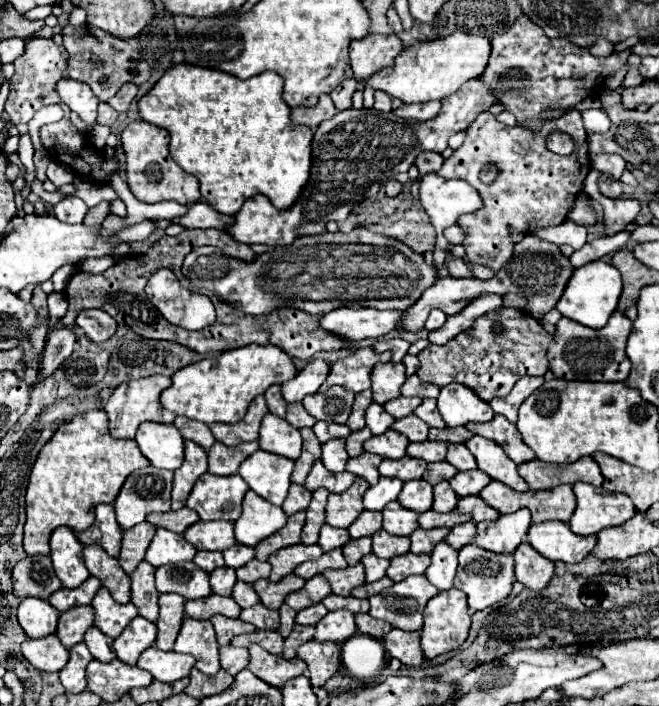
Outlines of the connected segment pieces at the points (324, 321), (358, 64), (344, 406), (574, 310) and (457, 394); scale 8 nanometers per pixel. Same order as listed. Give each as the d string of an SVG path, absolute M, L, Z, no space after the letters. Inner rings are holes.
M337 308L321 318L321 326L347 340L381 338L399 328L403 320L401 310L375 310L375 308Z
M367 34L361 40L353 40L349 46L351 68L355 80L367 80L375 72L393 64L395 56L403 50L403 44L397 34Z
M333 386L325 394L317 392L317 394L305 396L303 406L317 420L345 424L349 418L351 406L353 406L353 398L355 398L353 392L349 392L341 386Z
M593 260L581 268L577 268L577 272L573 272L573 280L569 280L565 294L561 296L561 300L557 302L557 310L561 312L561 316L575 320L583 326L589 328L603 328L609 320L609 316L617 310L617 302L621 296L621 274L615 272L615 268L603 260Z
M449 384L441 388L437 398L437 408L441 418L447 426L465 426L469 422L487 422L493 420L495 412L483 402L473 390L465 388L463 384Z

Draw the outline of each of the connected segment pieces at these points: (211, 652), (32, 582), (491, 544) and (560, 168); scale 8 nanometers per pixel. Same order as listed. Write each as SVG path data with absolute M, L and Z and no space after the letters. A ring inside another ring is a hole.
M185 618L179 630L179 636L175 640L173 652L191 654L197 660L195 668L207 676L213 676L221 668L219 666L219 646L215 640L213 624L209 620L199 622L193 618Z
M27 556L25 560L17 562L17 566L13 568L13 594L17 598L41 598L47 600L53 592L57 592L61 588L61 580L55 576L53 572L53 564L49 556Z
M529 510L513 512L509 516L501 516L495 522L491 522L491 526L475 538L475 544L495 554L513 554L515 548L523 542L529 526L531 526Z
M483 112L467 128L465 142L445 160L437 172L443 178L461 178L467 180L483 198L483 208L477 214L463 216L459 224L467 230L463 242L467 258L471 264L481 264L491 270L501 270L509 256L513 254L511 228L533 232L547 226L559 226L571 212L577 194L583 192L583 180L591 170L589 150L587 150L587 132L583 128L581 112L567 112L559 120L545 122L537 132L531 132L523 126L507 126L499 122L491 112ZM553 130L567 132L575 142L575 152L569 156L553 154L545 148L545 140ZM495 164L499 168L499 178L485 186L479 180L479 172Z

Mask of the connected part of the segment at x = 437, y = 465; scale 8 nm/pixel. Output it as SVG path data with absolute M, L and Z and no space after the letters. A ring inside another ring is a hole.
M433 462L433 464L427 464L423 480L427 480L431 486L435 486L443 480L451 480L455 474L457 474L457 468L453 468L449 462Z

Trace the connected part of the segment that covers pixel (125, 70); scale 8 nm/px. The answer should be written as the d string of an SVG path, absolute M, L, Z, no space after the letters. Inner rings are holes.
M65 24L63 46L69 52L69 68L67 68L69 78L87 84L93 90L93 94L103 102L115 96L125 82L141 86L151 78L151 66L141 58L141 54L133 46L129 46L129 42L105 36L105 32L101 32L91 24L83 26Z

